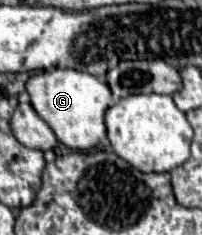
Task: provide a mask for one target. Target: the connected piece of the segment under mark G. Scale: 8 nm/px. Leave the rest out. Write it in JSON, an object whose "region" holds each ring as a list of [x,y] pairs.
{"region":[[[49,69],[27,81],[27,93],[37,115],[53,129],[65,147],[87,151],[107,135],[103,115],[113,105],[113,95],[107,83],[97,77],[77,69]]]}

